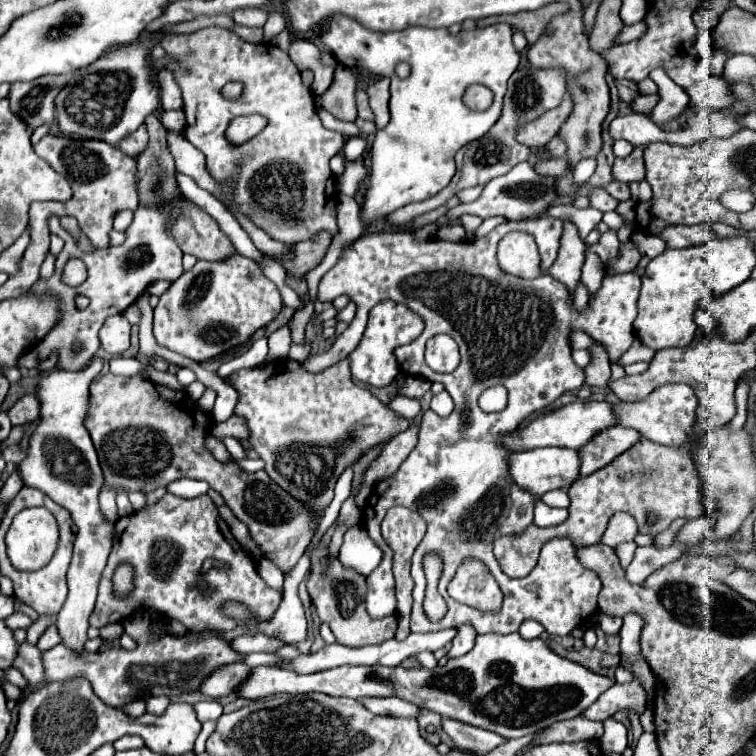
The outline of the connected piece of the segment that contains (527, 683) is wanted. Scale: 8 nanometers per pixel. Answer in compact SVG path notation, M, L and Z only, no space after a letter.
M519 633L477 635L475 647L459 659L447 661L437 673L417 667L335 667L311 675L297 675L281 667L253 667L239 683L235 695L241 699L263 699L277 693L327 693L333 697L401 697L417 707L431 709L441 717L457 719L505 739L531 735L555 721L581 715L603 691L613 685L613 677L589 671L587 667L555 655L541 639L523 639Z

